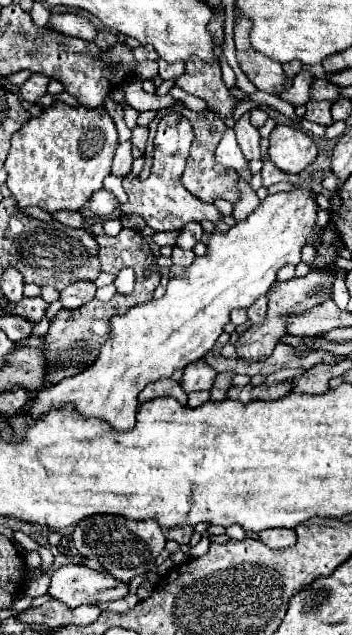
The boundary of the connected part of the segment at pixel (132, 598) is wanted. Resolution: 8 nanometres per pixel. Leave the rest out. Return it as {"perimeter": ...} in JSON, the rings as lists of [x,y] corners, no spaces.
{"perimeter":[[[136,579],[130,583],[130,595],[126,599],[120,599],[120,601],[108,601],[108,603],[96,603],[98,607],[102,607],[102,611],[114,611],[114,613],[126,613],[130,611],[136,603],[138,603],[138,597],[136,597]]]}

